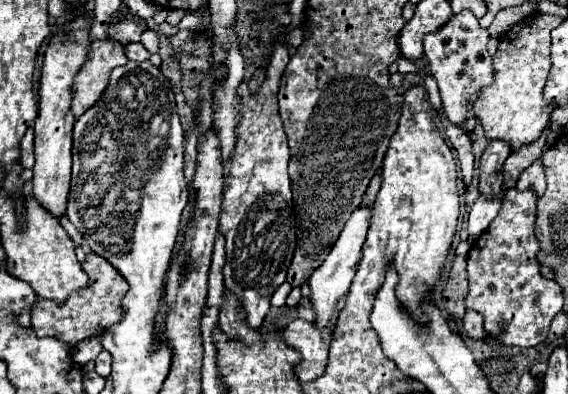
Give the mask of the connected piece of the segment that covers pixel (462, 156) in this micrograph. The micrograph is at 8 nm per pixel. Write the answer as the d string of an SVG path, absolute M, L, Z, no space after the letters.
M444 126L445 135L450 140L453 148L458 153L458 160L460 160L460 172L462 172L462 180L466 184L466 188L470 188L472 176L474 176L474 154L472 154L472 141L468 134L466 134L460 127L457 127L456 134L448 136L446 126Z

